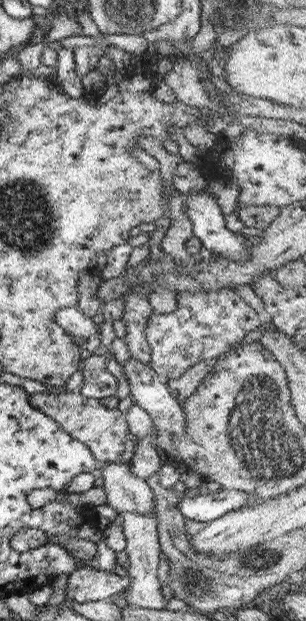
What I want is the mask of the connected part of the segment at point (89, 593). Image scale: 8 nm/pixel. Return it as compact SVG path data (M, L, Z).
M81 564L81 567L68 574L64 594L66 600L78 603L108 600L111 595L128 588L129 585L129 577L121 577L115 573L111 576L105 571Z

